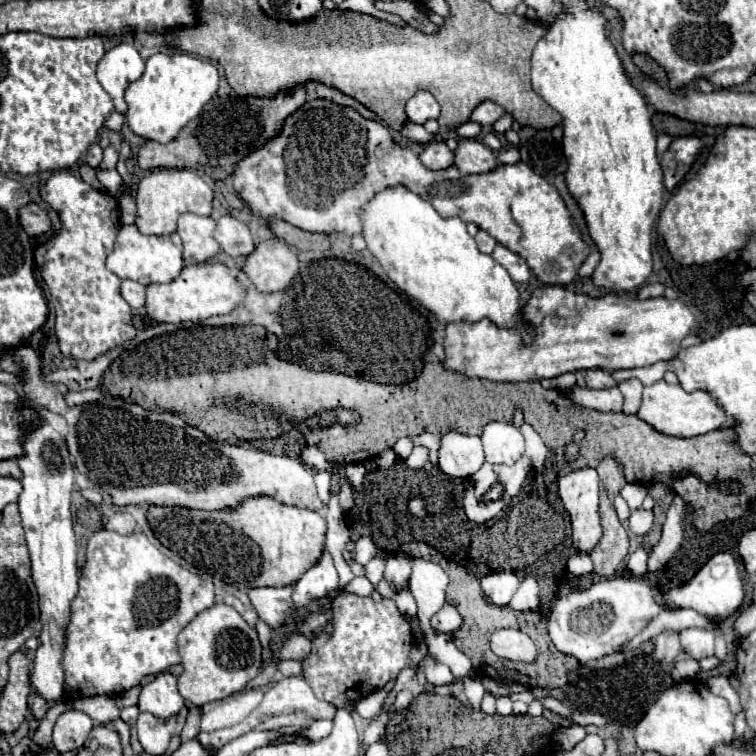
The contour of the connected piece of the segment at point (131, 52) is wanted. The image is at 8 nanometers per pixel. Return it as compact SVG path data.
M120 43L106 51L100 59L96 77L106 93L114 101L114 109L118 113L126 113L124 91L132 81L138 81L144 73L144 59L140 57L138 49L130 43Z

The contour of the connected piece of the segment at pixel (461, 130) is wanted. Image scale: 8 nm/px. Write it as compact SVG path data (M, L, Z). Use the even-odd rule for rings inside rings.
M470 120L456 128L460 138L476 138L481 133L481 130L481 125Z

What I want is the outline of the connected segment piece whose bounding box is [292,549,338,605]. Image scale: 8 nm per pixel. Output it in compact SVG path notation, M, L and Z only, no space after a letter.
M328 549L322 551L320 559L316 561L316 565L312 565L302 577L300 581L294 585L294 603L296 605L306 605L316 597L326 595L328 591L338 587L338 573L334 569L332 563L332 555L328 553Z

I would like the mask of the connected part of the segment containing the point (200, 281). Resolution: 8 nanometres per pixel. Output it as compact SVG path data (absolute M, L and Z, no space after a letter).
M200 263L184 267L170 283L152 283L146 287L146 315L158 323L200 321L212 315L230 313L242 301L244 289L222 263Z

